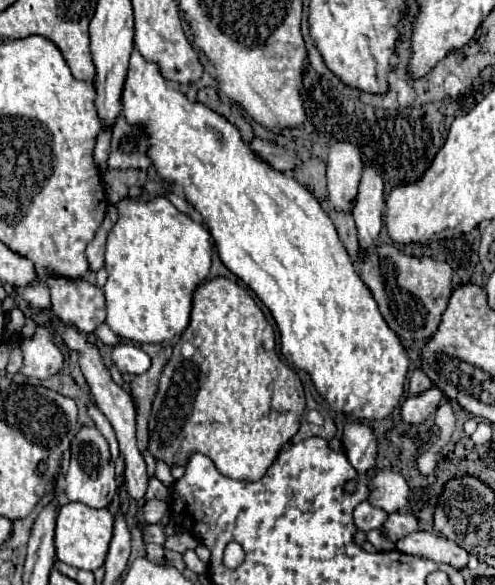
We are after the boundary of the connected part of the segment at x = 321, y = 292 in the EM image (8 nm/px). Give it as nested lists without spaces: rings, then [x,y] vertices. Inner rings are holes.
[[[137,49],[131,53],[121,103],[127,123],[145,129],[149,137],[147,157],[153,161],[157,175],[169,183],[181,185],[187,203],[203,215],[223,265],[251,287],[271,311],[281,333],[281,353],[287,364],[303,367],[311,375],[319,395],[335,411],[355,419],[387,417],[399,405],[399,367],[407,371],[409,357],[399,337],[381,317],[371,291],[367,291],[361,281],[349,253],[343,243],[339,243],[329,215],[313,193],[263,161],[251,145],[243,141],[241,131],[223,115],[199,101],[189,101],[179,89],[169,87],[159,65],[145,61]],[[367,359],[375,359],[373,365],[379,367],[371,371]]]

